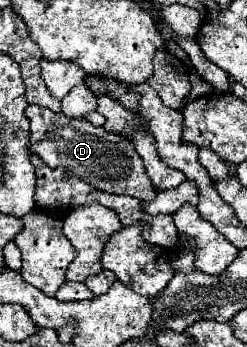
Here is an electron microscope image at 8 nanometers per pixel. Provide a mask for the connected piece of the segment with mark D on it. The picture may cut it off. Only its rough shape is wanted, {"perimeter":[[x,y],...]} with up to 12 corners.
{"perimeter":[[29,105],[31,151],[99,191],[155,199],[133,143]]}

